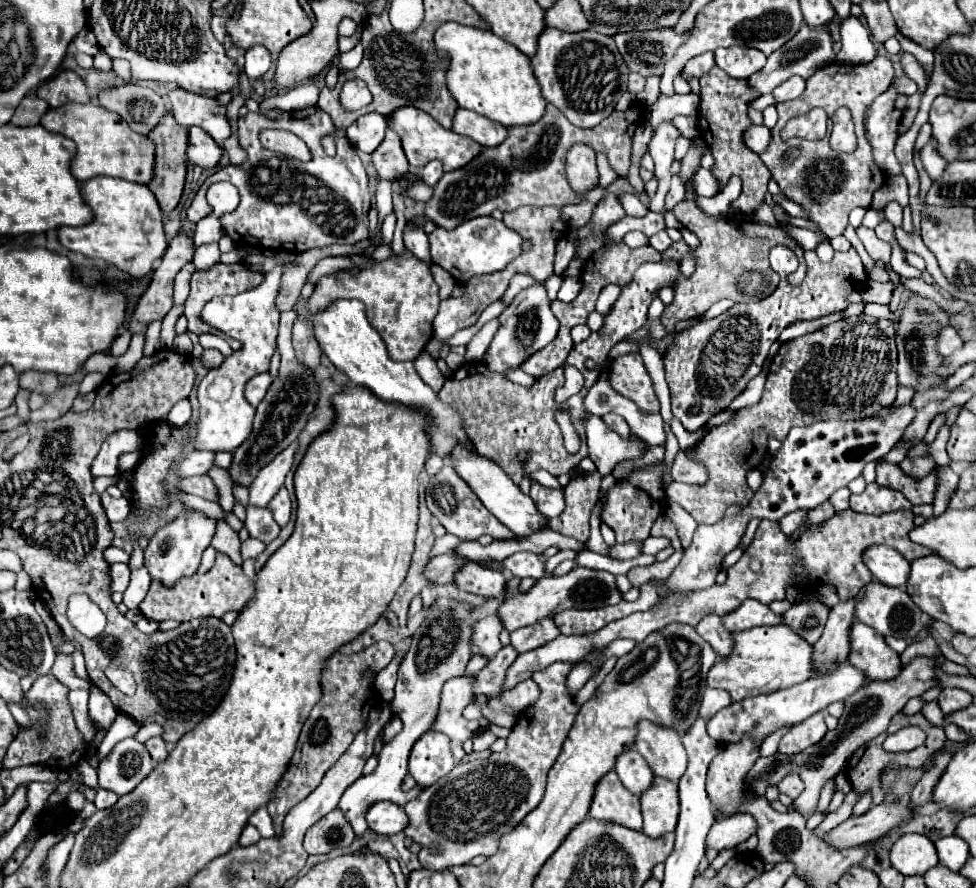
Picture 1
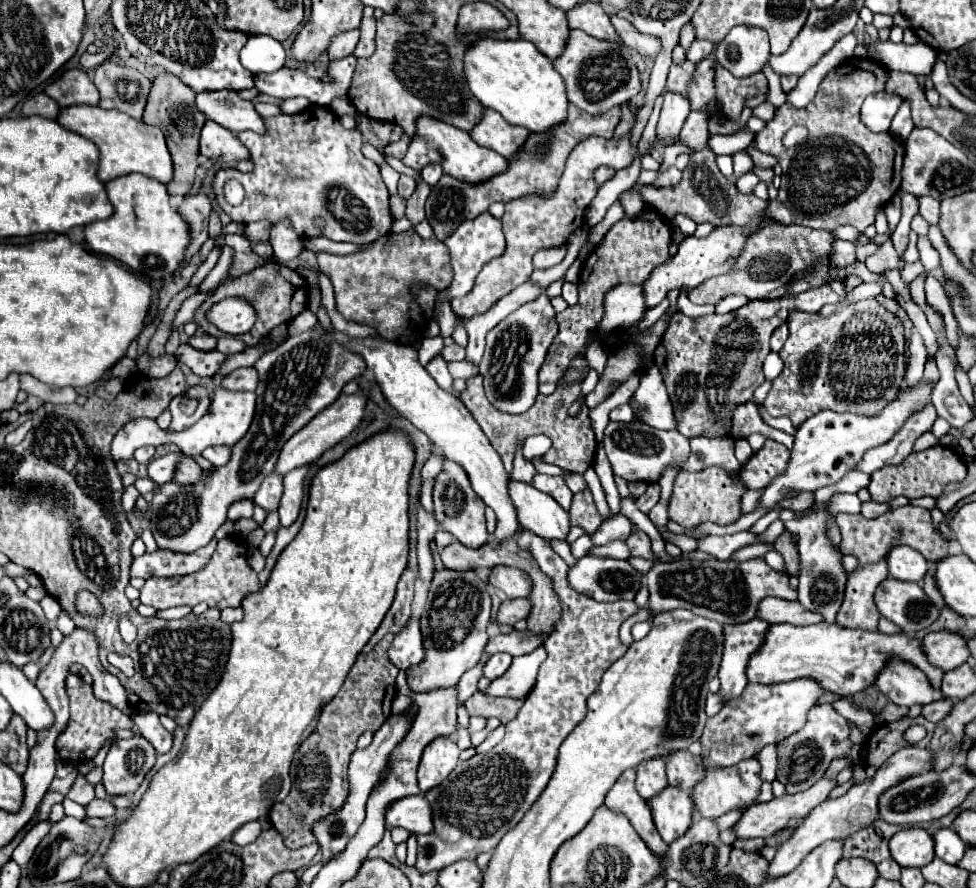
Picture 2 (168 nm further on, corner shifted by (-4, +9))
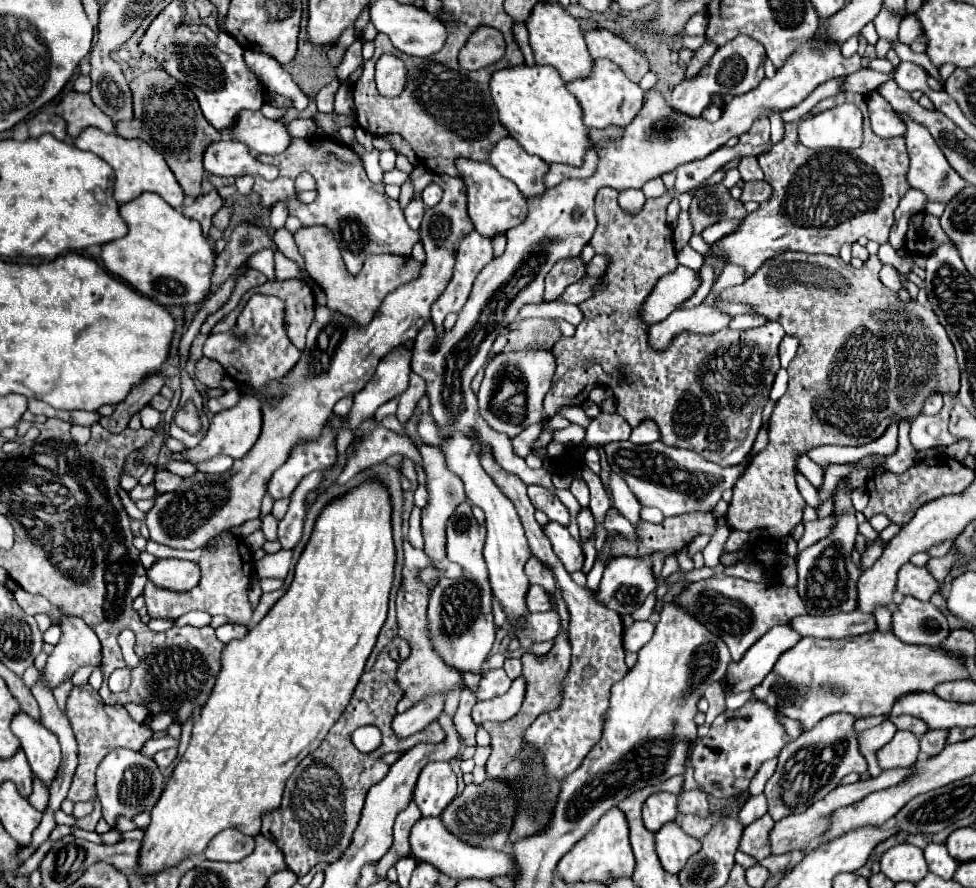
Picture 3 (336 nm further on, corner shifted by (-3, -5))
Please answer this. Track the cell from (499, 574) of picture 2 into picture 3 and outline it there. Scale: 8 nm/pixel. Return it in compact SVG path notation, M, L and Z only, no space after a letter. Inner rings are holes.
M529 586L525 602L527 602L529 612L547 612L547 610L551 610L549 596L545 596L545 590L541 586Z

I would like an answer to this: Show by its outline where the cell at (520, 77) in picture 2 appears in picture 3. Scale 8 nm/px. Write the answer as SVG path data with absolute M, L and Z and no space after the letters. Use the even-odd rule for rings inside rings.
M521 64L497 70L491 76L489 90L499 112L499 122L525 148L525 152L539 156L547 164L561 162L581 166L589 144L587 126L581 120L581 106L577 104L577 98L567 92L565 82L553 66Z

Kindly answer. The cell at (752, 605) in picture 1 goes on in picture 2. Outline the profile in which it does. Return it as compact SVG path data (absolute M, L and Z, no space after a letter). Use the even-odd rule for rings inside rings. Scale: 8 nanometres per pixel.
M764 598L758 604L758 618L764 618L772 624L794 624L794 626L806 626L806 624L818 624L822 622L822 614L806 610L800 602L788 602L782 598Z

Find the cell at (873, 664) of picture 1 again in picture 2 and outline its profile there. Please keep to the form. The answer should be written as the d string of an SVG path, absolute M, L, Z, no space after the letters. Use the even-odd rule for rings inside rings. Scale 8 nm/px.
M898 658L888 662L876 680L878 690L886 694L886 698L898 706L914 706L914 704L930 704L934 700L946 698L938 688L930 686L926 674L912 664L906 664Z

